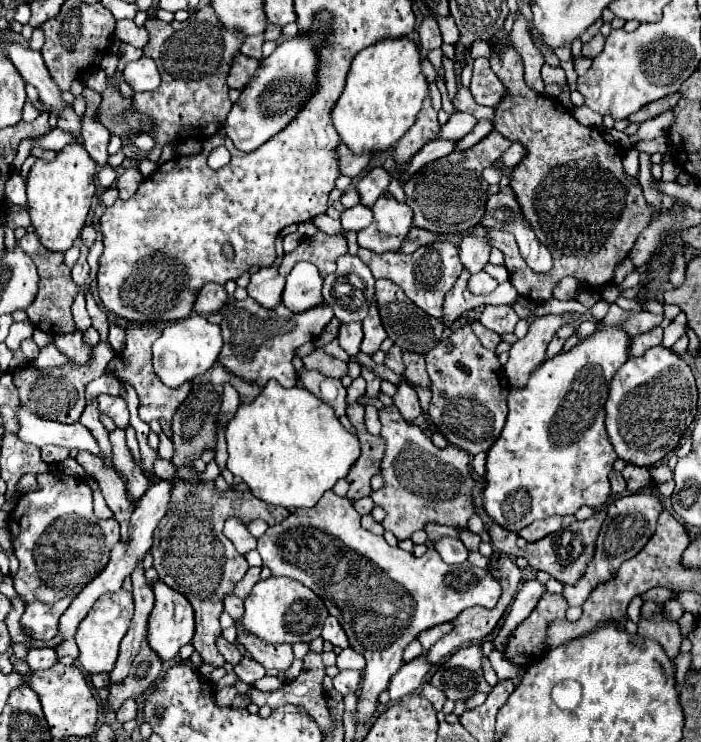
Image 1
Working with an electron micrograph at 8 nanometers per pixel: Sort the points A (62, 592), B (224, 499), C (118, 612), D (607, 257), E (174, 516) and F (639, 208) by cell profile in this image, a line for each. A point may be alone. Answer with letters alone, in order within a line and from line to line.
A
B E
C
D F

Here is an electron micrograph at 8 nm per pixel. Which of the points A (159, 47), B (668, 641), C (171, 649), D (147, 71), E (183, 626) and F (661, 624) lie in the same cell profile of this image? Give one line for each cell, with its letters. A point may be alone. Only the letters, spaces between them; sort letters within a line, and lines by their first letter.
A
B F
C E
D

